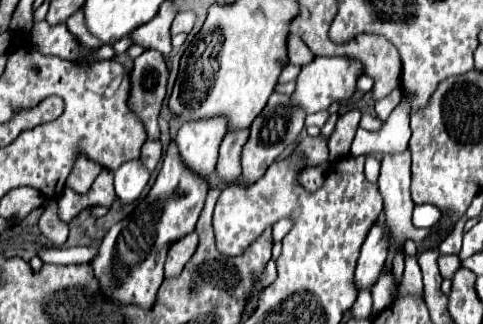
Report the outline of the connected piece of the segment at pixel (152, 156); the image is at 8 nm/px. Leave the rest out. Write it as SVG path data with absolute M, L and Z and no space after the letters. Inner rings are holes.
M147 140L143 144L143 148L141 148L141 156L139 156L141 164L149 172L153 172L155 166L157 166L157 162L159 162L159 158L161 158L161 142L159 140Z

